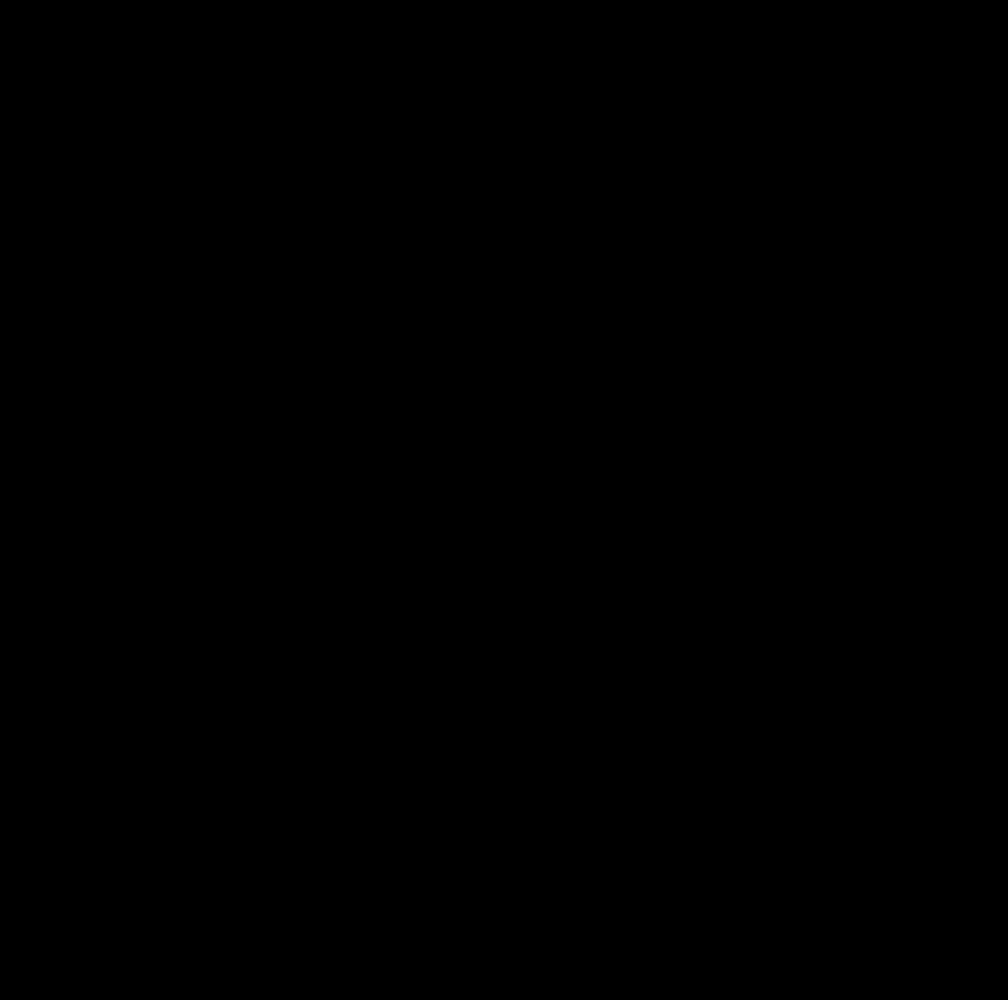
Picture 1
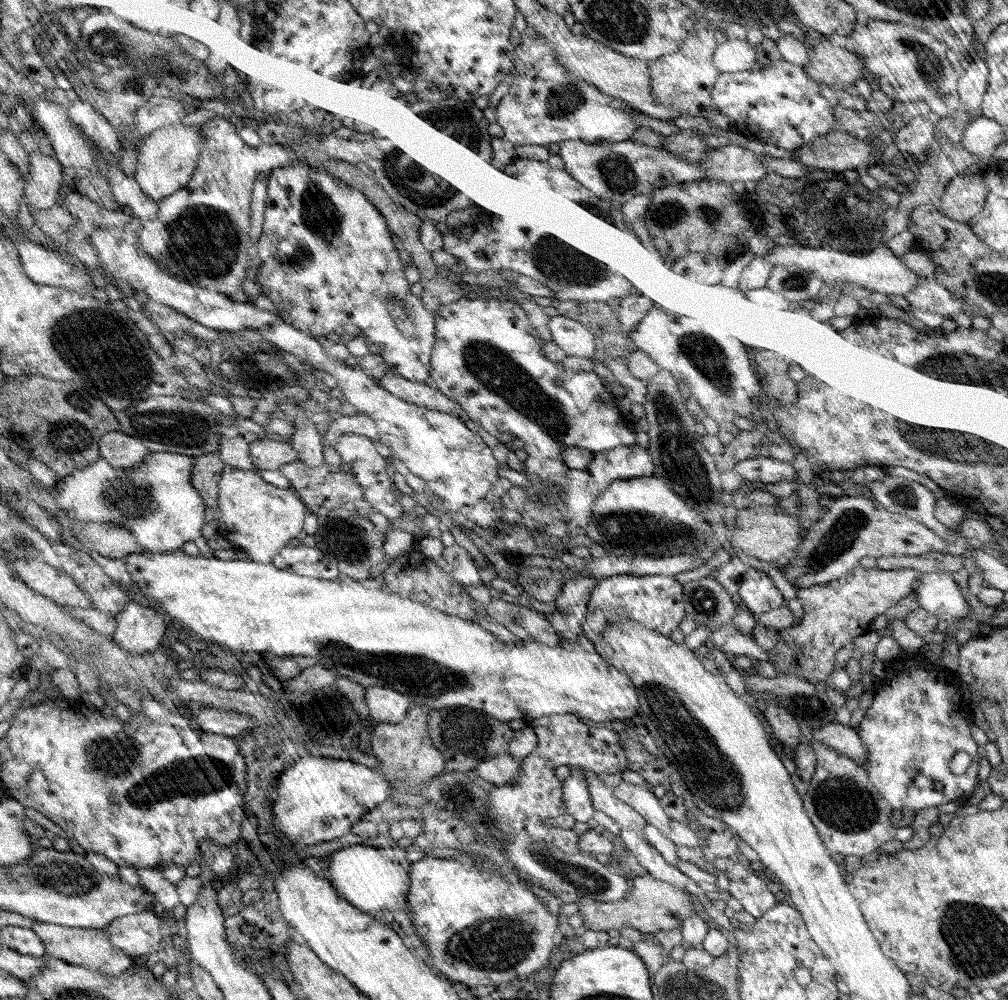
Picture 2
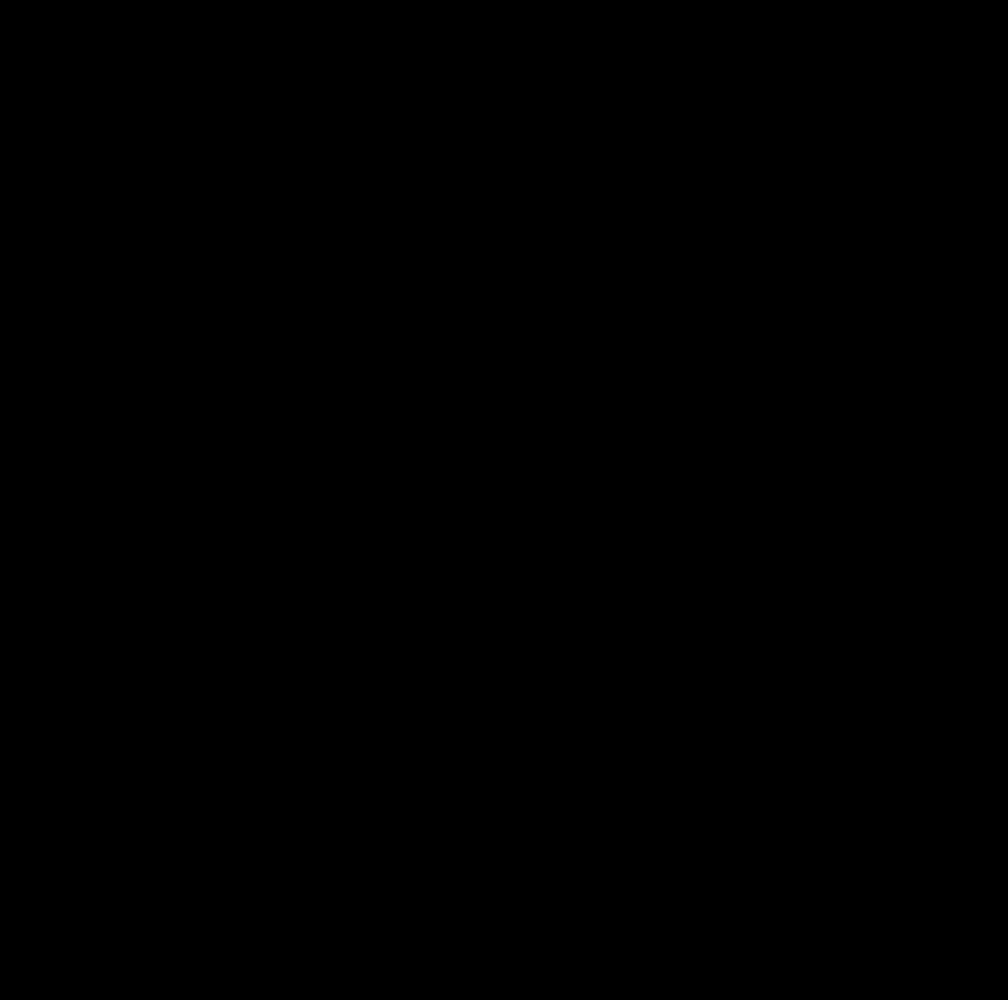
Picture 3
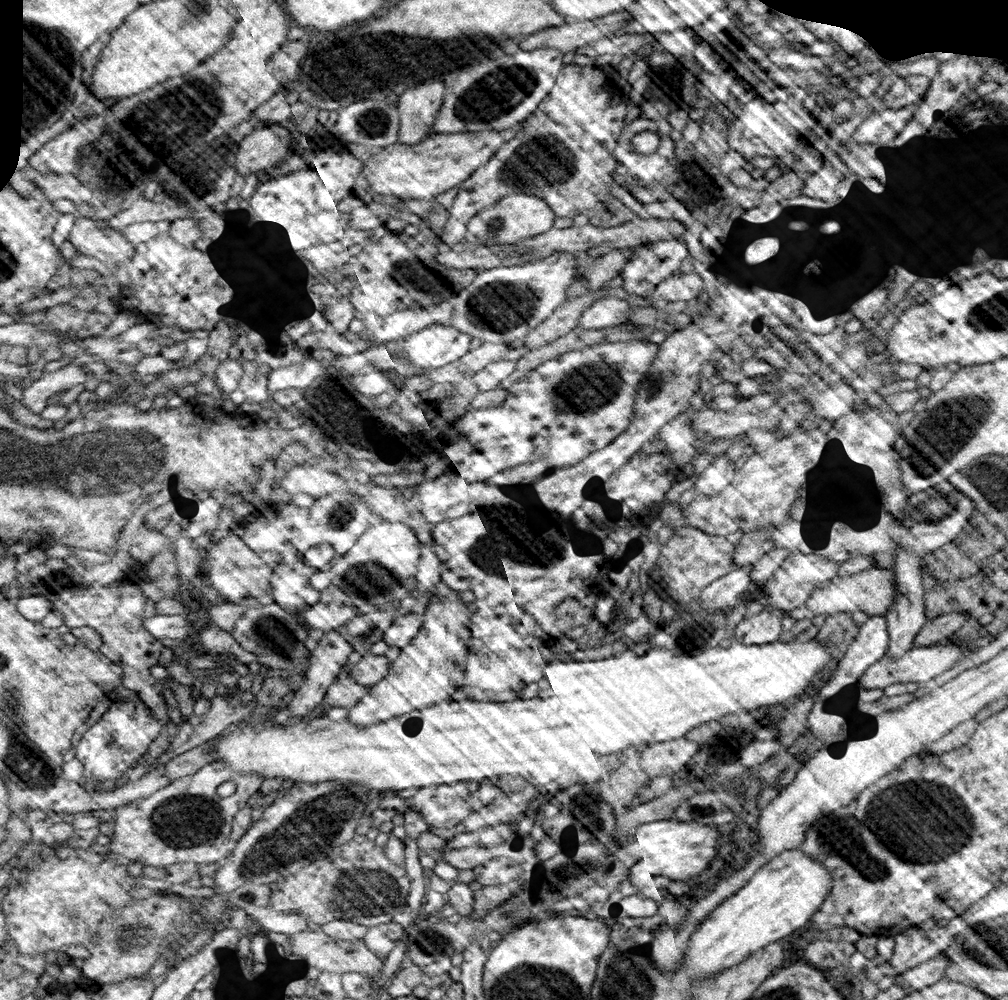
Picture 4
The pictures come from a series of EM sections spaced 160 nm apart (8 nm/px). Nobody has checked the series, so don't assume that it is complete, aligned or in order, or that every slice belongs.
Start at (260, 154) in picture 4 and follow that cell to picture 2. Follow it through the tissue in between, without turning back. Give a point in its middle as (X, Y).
(828, 62)

